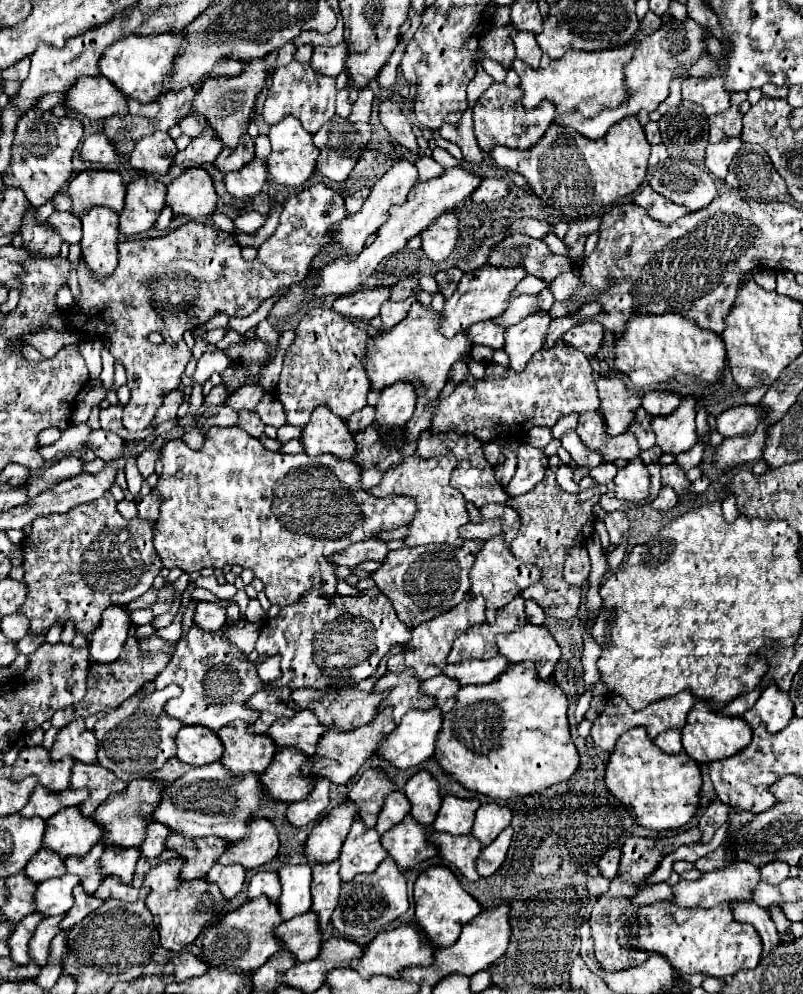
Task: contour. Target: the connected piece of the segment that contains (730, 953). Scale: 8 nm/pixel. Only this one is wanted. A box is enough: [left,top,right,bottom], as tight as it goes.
[620,900,762,978]

